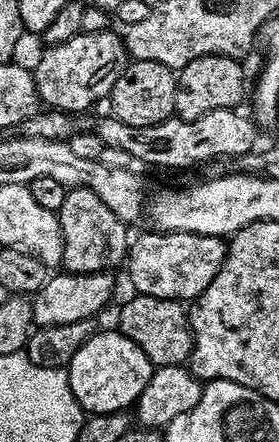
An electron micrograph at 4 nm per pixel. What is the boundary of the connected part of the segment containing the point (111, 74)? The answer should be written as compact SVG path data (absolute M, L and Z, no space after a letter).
M110 29L77 33L72 39L43 50L38 66L32 69L41 104L71 115L92 108L101 97L102 100L109 98L116 79L120 79L128 64L125 40L119 34L117 37Z

